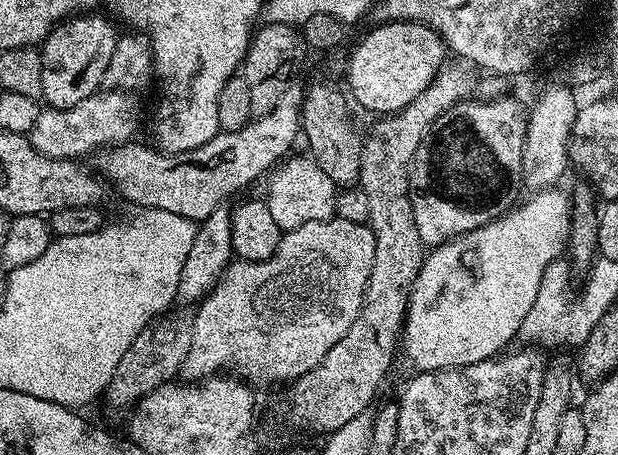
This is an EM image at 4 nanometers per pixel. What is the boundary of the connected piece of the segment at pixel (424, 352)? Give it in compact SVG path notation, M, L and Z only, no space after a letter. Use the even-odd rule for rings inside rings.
M547 188L531 193L527 202L522 202L518 206L518 214L516 209L511 208L506 213L501 214L496 220L492 220L488 224L484 224L480 228L476 228L472 232L464 232L460 236L456 236L452 240L448 240L444 244L433 247L429 251L428 260L423 261L422 267L418 269L418 275L414 281L414 287L410 293L410 303L406 309L406 320L402 323L401 341L406 346L406 362L411 366L411 371L421 372L424 370L447 370L453 366L467 366L468 364L476 364L483 362L489 358L501 355L507 349L506 346L515 337L519 337L522 325L524 324L524 316L528 316L528 312L532 310L532 304L536 298L536 292L540 290L540 280L544 276L544 272L548 268L548 264L552 264L559 258L559 252L567 249L570 240L570 216L572 213L572 202L569 197L566 198L561 194L561 189ZM530 245L538 246L538 250L542 254L546 254L538 262L534 274L526 274L526 265L530 262Z

